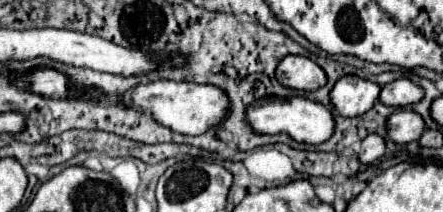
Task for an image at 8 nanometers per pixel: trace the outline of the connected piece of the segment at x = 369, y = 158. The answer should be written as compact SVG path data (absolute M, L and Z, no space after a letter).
M367 135L361 141L361 153L359 153L359 161L363 165L371 165L375 163L381 155L385 153L385 141L379 135Z

